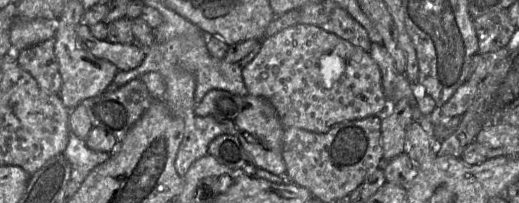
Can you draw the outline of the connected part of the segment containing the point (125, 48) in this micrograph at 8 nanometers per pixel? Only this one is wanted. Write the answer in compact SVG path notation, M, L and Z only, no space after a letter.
M79 23L76 28L78 39L85 50L97 58L113 63L118 71L128 71L141 64L145 57L145 49L135 41L130 44L111 43L107 39L95 38L90 26Z

